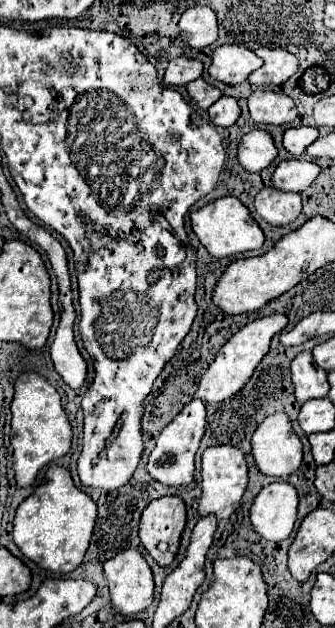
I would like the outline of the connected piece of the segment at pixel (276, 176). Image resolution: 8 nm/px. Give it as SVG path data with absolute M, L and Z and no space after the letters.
M283 159L271 177L273 187L279 191L293 191L303 193L319 175L319 167L311 161L303 159Z

